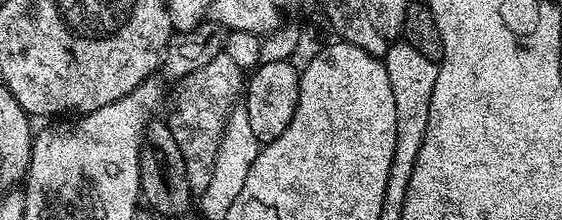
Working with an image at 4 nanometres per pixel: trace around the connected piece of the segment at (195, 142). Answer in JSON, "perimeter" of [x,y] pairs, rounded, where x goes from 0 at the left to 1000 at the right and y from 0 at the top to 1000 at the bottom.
{"perimeter":[[[399,236],[374,264],[374,282],[356,318],[345,318],[345,336],[311,368],[313,423],[302,436],[306,514],[295,527],[295,559],[310,609],[310,645],[317,645],[317,682],[324,682],[324,736],[331,736],[331,809],[343,882],[363,873],[367,845],[374,845],[374,791],[381,773],[381,718],[388,718],[399,555],[416,486],[413,450],[429,432],[436,382],[438,345],[423,282]]]}

